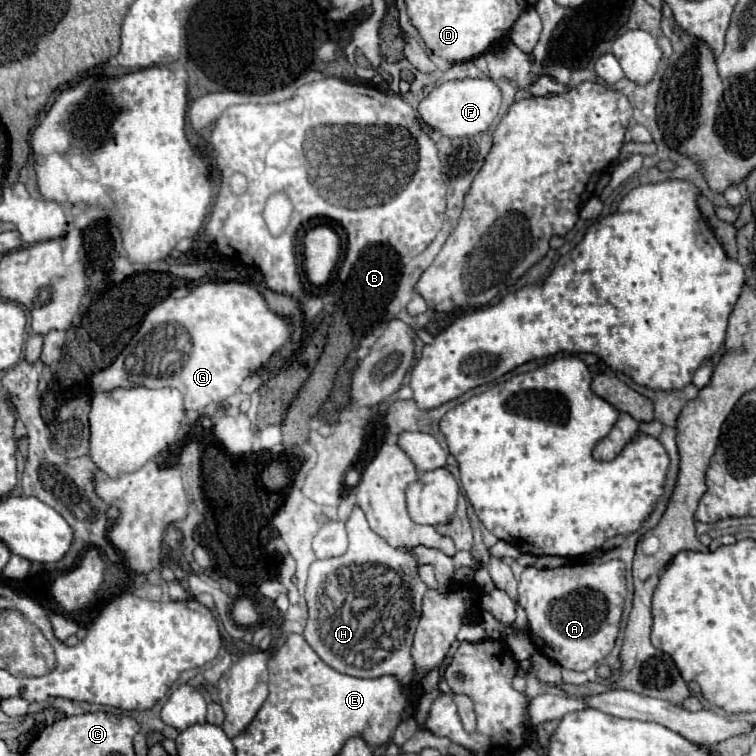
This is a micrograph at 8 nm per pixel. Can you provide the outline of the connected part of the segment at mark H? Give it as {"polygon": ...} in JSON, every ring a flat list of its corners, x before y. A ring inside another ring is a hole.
{"polygon":[[354,507,348,521,348,551,340,557,314,561,306,583,308,621,304,639,318,653,318,657,332,669,360,677,376,679,384,675,396,677,398,683,414,683,416,667,410,655,416,625,420,621,420,603,428,587,418,575,418,565,436,567,438,591,446,593,452,585,456,567,484,567,470,551,458,551,454,557,428,547,414,547,412,551,390,547,376,535,360,507]]}

